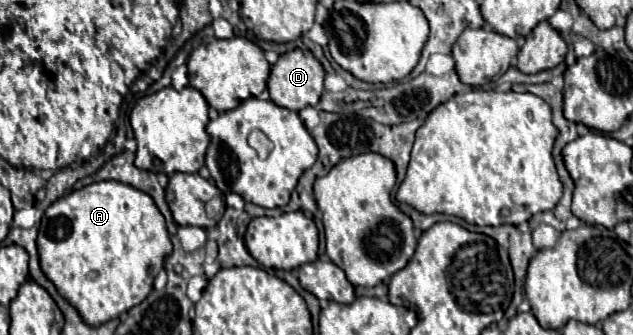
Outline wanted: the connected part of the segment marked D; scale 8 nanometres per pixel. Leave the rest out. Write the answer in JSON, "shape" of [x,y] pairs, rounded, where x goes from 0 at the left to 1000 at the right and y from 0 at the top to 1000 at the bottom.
{"shape":[[[464,143],[439,173],[439,185],[427,209],[423,233],[423,275],[427,299],[439,316],[449,316],[455,328],[477,328],[480,316],[499,316],[509,275],[512,275],[512,203],[509,191],[493,167],[490,149]]]}

